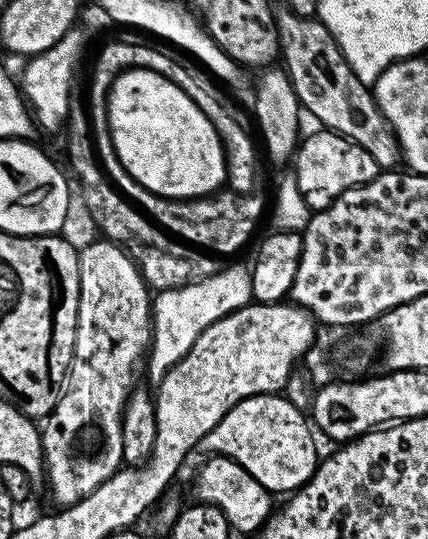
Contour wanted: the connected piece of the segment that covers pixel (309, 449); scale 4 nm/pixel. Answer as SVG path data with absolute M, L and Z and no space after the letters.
M266 394L248 396L239 401L201 439L200 451L230 456L271 494L289 494L300 488L317 471L319 455L317 456L317 444L313 441L315 432L306 413L304 416L291 401L284 400L283 397L281 394Z

